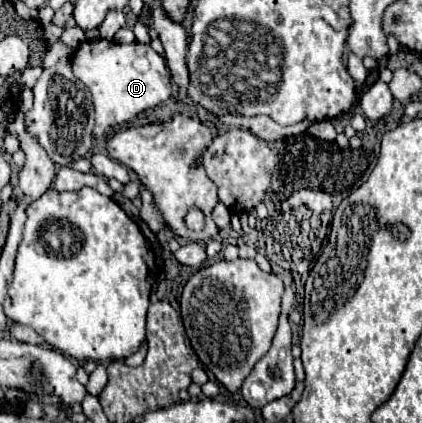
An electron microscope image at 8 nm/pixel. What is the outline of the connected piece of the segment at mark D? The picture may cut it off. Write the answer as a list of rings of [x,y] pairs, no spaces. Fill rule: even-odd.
[[[106,39],[86,41],[72,57],[74,75],[86,83],[94,97],[96,125],[102,129],[116,127],[134,119],[144,109],[156,107],[170,97],[170,71],[162,55],[148,43],[114,43]]]

